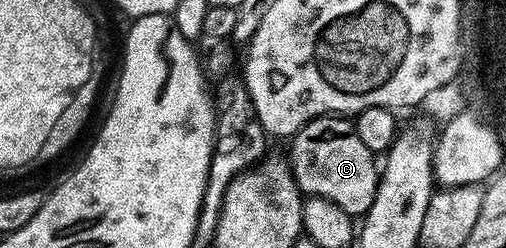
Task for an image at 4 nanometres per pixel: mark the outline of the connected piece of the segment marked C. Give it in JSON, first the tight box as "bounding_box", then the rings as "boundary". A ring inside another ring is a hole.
{"bounding_box":[287,116,379,219],"boundary":[[[348,116],[317,117],[294,133],[288,145],[287,160],[305,197],[327,199],[335,207],[343,207],[354,219],[369,210],[377,194],[379,161],[359,139],[357,126]]]}

